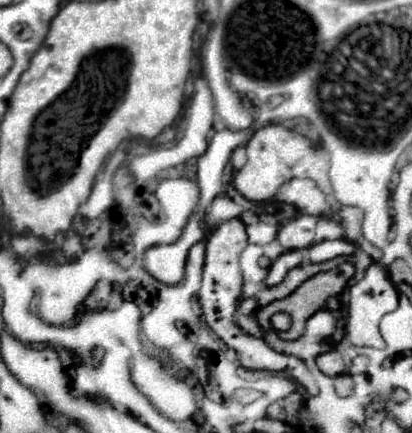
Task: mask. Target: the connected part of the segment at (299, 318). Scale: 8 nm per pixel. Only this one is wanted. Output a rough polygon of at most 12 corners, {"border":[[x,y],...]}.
{"border":[[353,263],[317,273],[289,297],[259,307],[255,319],[271,329],[273,313],[291,317],[281,339],[299,339],[307,319],[339,297]]}

